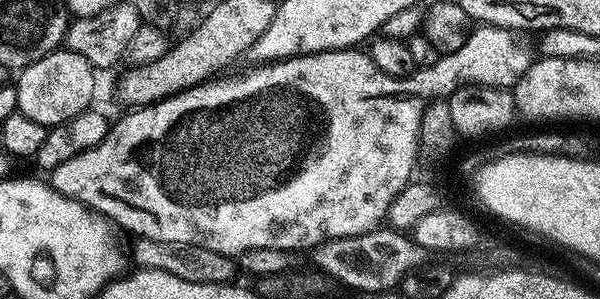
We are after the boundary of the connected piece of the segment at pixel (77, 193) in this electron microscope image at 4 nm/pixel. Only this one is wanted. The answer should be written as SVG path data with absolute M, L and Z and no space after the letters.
M478 26L466 37L458 50L446 55L439 55L437 62L427 68L415 67L410 76L389 76L384 74L372 62L369 54L362 50L343 50L341 52L311 52L300 56L292 56L289 60L276 60L254 66L251 72L243 76L223 75L221 78L208 80L177 92L168 100L159 100L156 104L147 104L140 108L127 111L123 120L115 119L110 126L110 133L104 138L101 146L92 146L92 150L84 150L84 154L76 154L76 158L68 158L68 162L60 162L54 172L49 173L48 183L60 194L91 208L113 222L119 229L127 228L138 238L152 238L156 242L180 242L192 246L204 246L204 250L216 250L216 254L224 254L231 258L241 257L250 248L285 248L314 250L323 241L346 239L349 236L364 235L377 229L387 219L390 203L400 194L400 190L411 183L414 163L420 157L420 118L424 114L427 102L445 100L457 88L467 84L488 86L489 88L513 89L521 76L532 66L526 61L526 52L518 42L511 29L493 26Z

